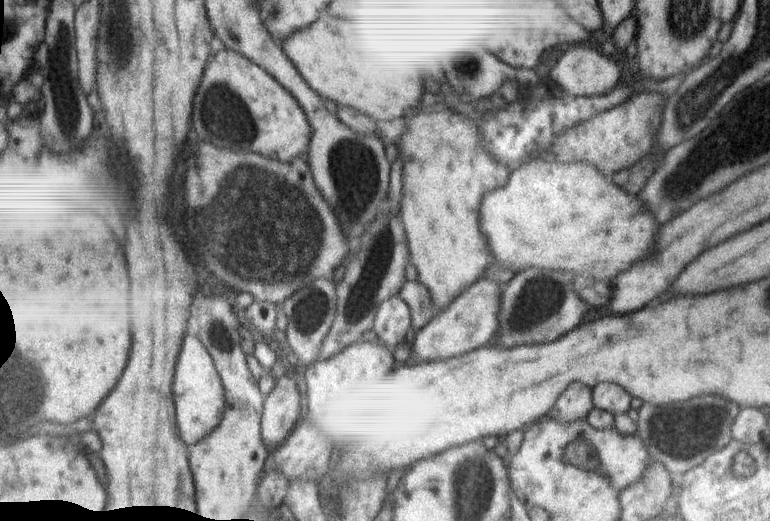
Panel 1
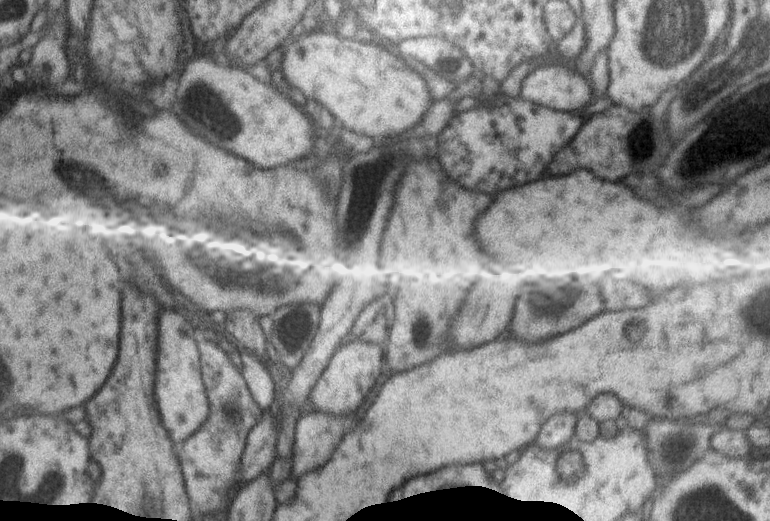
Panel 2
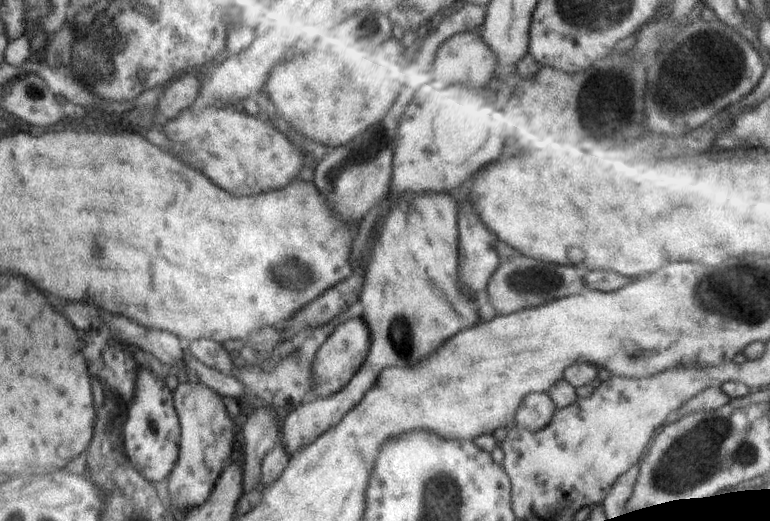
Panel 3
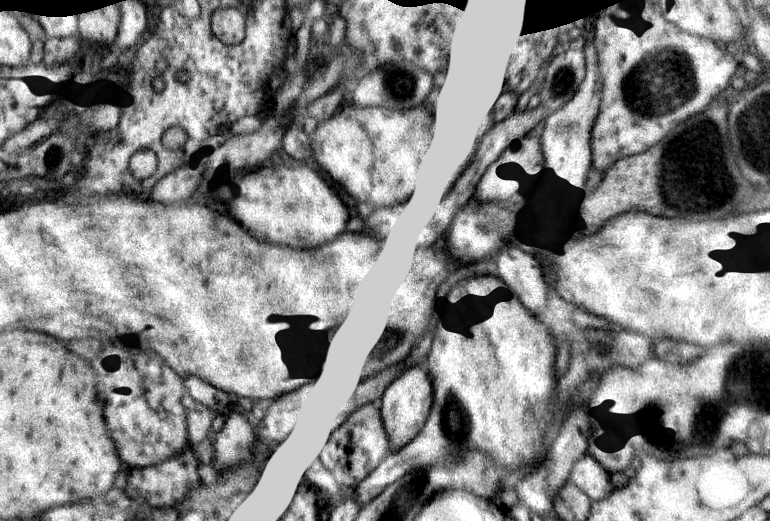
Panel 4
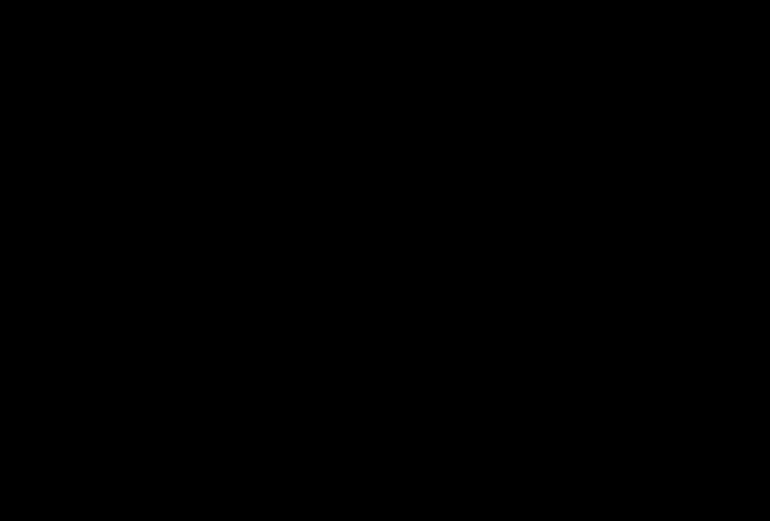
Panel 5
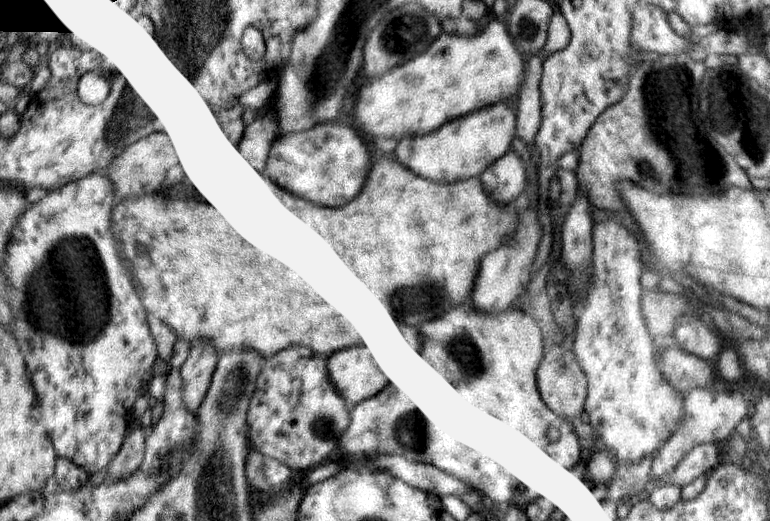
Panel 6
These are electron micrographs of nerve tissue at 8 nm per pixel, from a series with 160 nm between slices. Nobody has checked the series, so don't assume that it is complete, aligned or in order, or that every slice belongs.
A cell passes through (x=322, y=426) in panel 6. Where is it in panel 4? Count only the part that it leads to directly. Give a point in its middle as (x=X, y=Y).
(x=352, y=453)

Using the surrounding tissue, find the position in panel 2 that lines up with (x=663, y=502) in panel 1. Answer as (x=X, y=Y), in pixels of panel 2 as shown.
(x=649, y=516)

